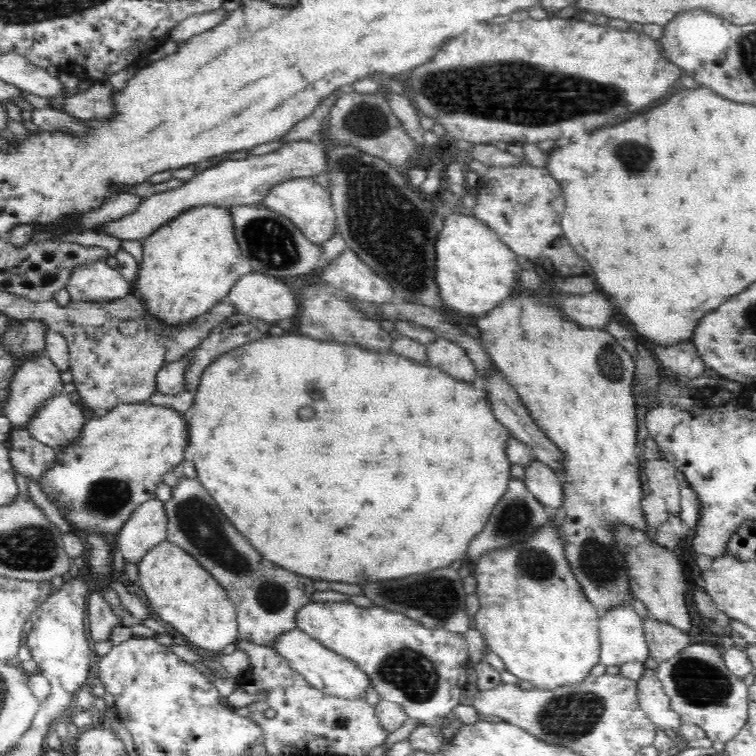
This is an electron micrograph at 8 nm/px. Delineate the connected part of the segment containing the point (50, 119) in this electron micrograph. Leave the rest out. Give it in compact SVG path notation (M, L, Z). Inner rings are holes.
M36 108L29 113L31 113L30 124L39 126L48 132L69 130L75 136L82 136L88 130L82 119L74 118L64 111L57 111L55 108Z

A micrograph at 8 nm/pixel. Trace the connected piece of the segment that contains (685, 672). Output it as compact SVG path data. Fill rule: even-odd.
M706 642L692 643L672 658L660 662L655 674L658 675L666 695L670 698L672 711L680 715L684 724L692 724L702 728L706 737L713 742L719 740L723 743L732 740L740 732L744 722L748 720L748 687L739 676L732 674L732 671L728 669L722 660L721 649L716 646Z

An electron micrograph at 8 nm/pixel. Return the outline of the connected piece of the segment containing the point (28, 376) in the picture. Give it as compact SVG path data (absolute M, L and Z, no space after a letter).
M48 355L34 356L28 360L22 360L11 378L9 384L8 396L5 399L4 416L15 428L25 428L26 423L37 414L41 403L46 398L52 398L54 394L62 394L64 383L60 379L60 371L52 363Z

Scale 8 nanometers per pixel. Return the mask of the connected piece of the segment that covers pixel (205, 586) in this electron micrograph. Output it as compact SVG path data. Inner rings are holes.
M168 540L158 543L137 563L139 586L144 590L148 607L153 615L167 628L174 628L187 637L192 647L199 650L214 650L220 652L228 644L238 638L238 625L236 624L236 607L228 592L220 583L190 554L182 548L170 543Z

